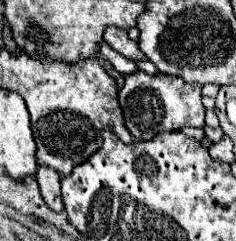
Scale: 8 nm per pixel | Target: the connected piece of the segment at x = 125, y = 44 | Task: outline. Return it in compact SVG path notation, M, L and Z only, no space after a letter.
M107 26L107 30L103 32L103 40L105 40L113 50L117 50L119 54L123 54L123 56L129 58L129 60L143 60L143 58L145 58L145 56L141 54L137 42L129 40L127 32L121 30L121 28Z

